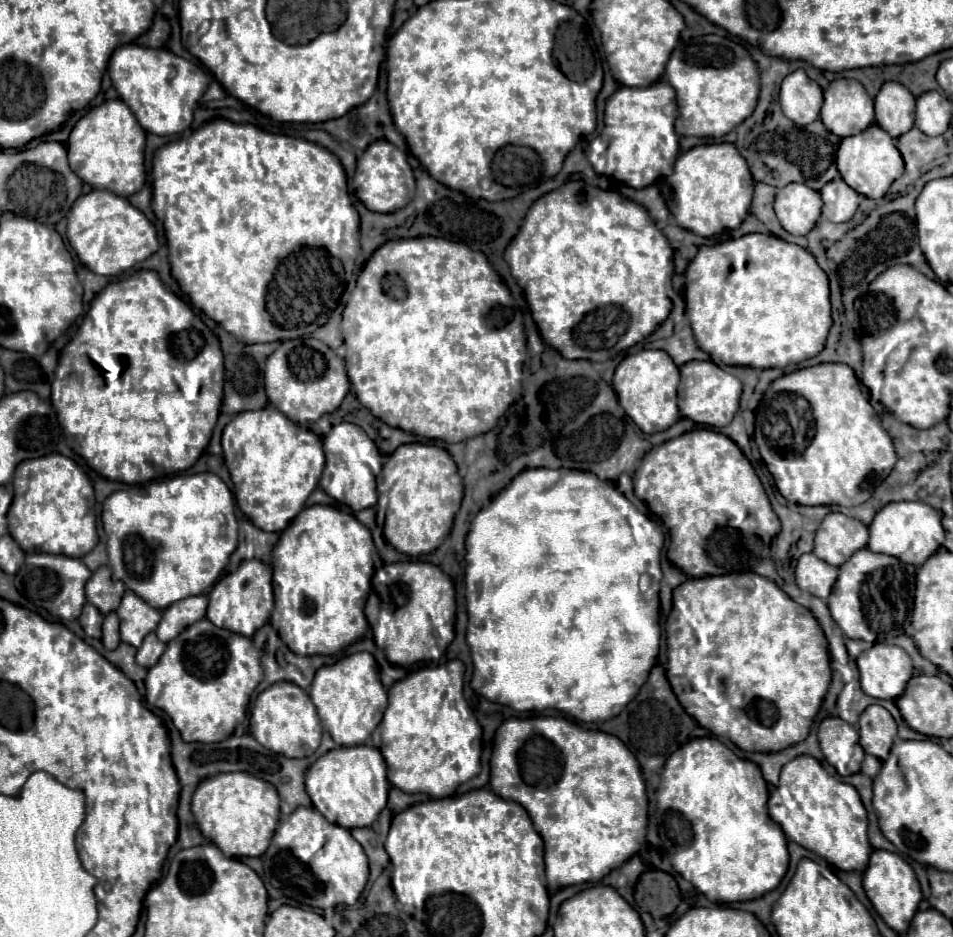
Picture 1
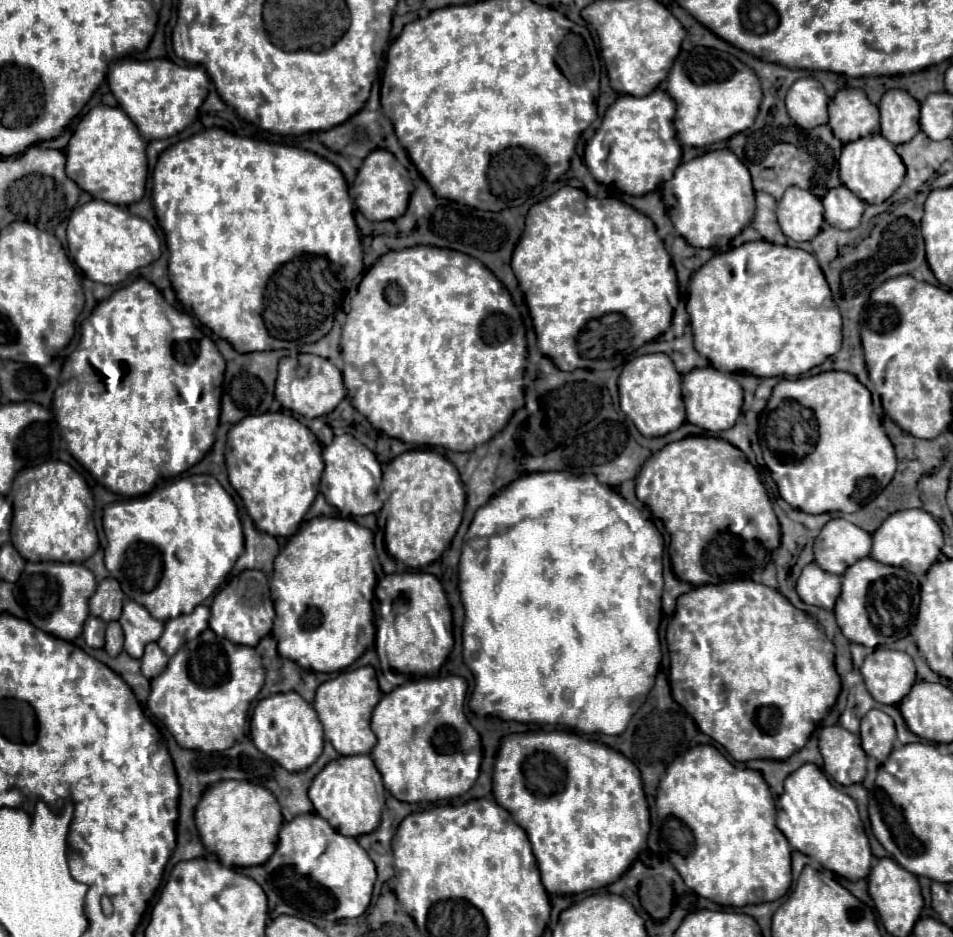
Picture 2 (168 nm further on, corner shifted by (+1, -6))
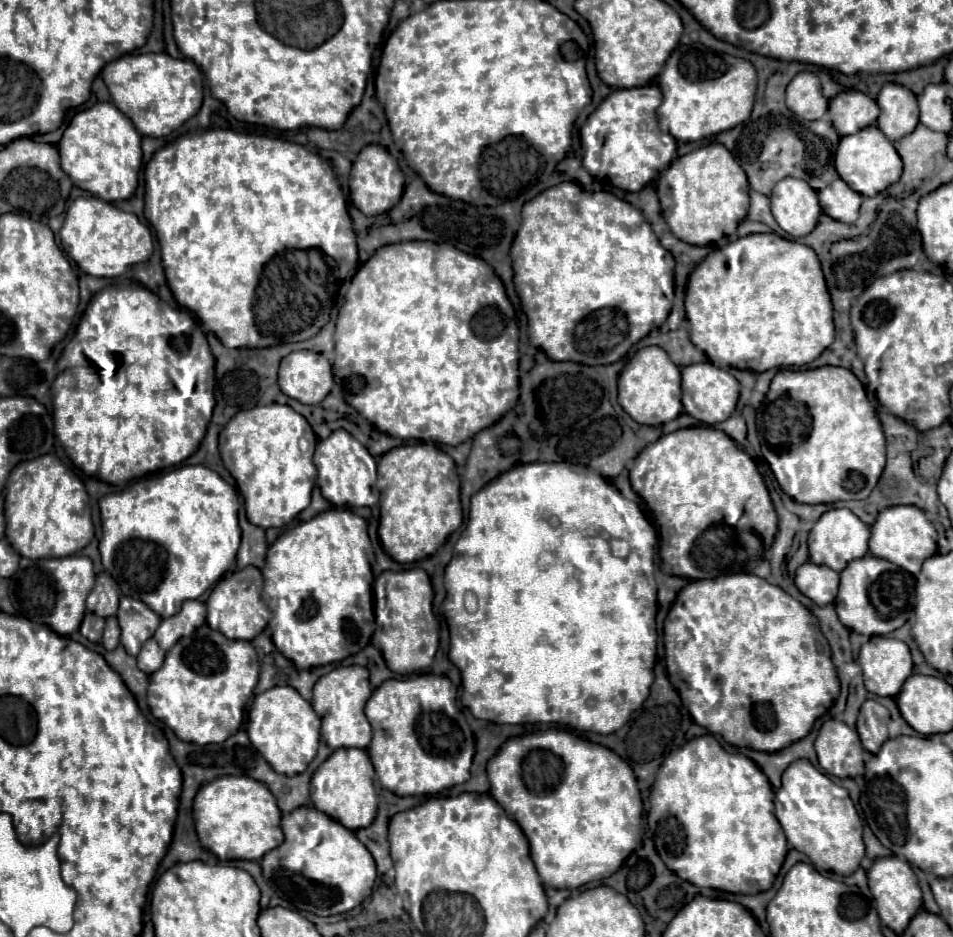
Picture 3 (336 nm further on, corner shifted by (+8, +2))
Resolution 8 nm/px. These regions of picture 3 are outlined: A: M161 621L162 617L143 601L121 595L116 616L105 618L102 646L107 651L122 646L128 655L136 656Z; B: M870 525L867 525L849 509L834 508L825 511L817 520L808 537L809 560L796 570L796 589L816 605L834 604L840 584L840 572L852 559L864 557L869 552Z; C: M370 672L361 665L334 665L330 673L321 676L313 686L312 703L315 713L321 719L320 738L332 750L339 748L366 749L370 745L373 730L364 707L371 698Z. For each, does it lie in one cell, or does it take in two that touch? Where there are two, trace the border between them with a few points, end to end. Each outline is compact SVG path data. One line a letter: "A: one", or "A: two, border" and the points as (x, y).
A: two, border (116, 616), (120, 630), (120, 645)
B: two, border (809, 560), (816, 564), (826, 564), (839, 572)
C: one

